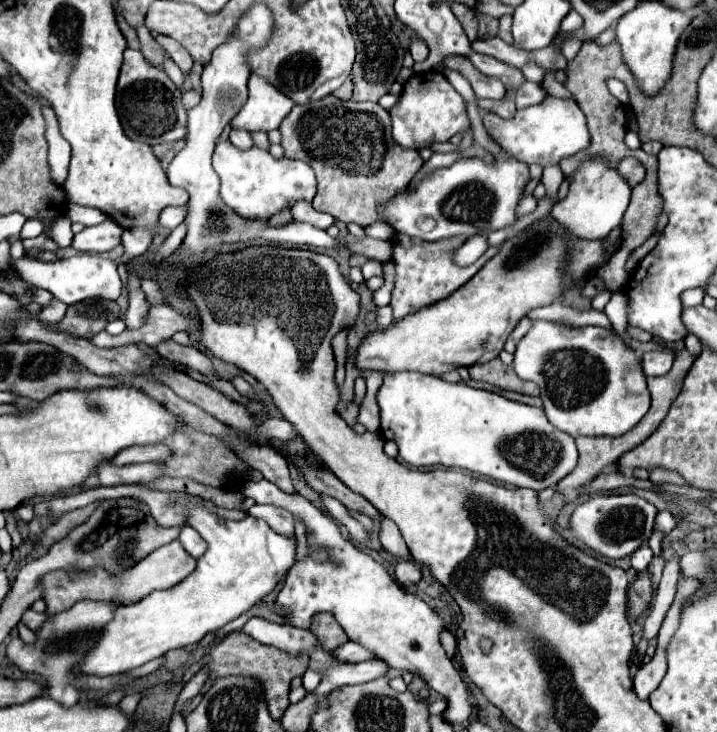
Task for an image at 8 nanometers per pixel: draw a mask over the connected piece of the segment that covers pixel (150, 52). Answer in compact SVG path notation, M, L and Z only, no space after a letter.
M138 26L136 32L138 32L138 38L140 38L140 42L142 42L142 54L144 54L152 64L160 66L160 64L162 64L164 48L158 46L158 42L150 36L150 30L148 30L146 26Z

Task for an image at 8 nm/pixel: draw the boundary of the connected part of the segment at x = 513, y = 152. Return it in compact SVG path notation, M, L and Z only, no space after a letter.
M548 96L536 106L516 110L516 114L510 120L504 120L492 112L486 112L482 120L488 134L502 146L504 152L528 166L540 164L544 168L550 164L560 164L562 158L574 156L590 146L590 134L584 112L578 108L574 100Z

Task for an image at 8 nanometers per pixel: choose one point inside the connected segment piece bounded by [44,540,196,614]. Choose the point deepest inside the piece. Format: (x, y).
(168, 565)

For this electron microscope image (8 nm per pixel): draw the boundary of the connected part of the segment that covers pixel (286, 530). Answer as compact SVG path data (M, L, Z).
M254 504L248 510L250 516L254 518L262 518L272 530L280 532L280 534L292 534L294 536L294 516L278 506L270 506L270 504Z

